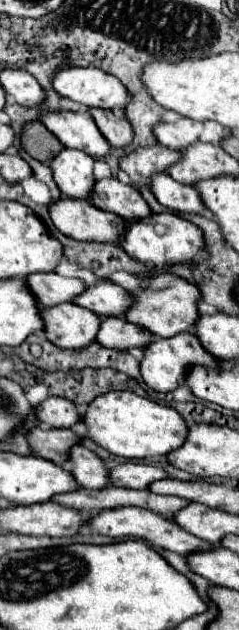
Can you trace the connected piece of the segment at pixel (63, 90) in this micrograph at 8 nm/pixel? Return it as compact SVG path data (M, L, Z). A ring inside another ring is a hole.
M95 67L59 69L53 77L53 87L59 95L99 109L125 109L131 93L115 75Z

